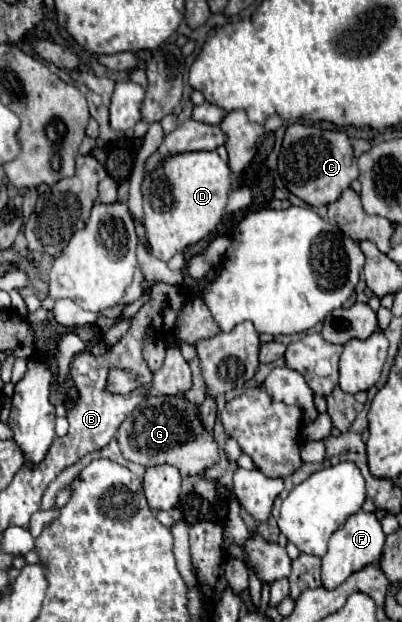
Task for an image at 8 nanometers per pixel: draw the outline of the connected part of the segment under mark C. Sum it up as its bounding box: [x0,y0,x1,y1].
[278,123,358,207]

